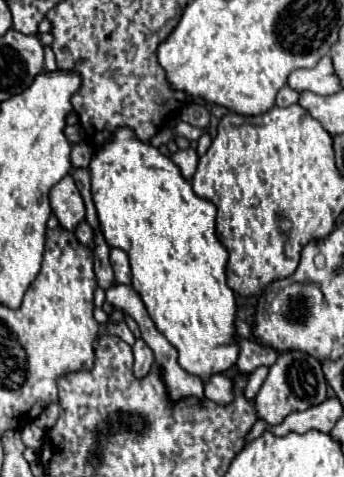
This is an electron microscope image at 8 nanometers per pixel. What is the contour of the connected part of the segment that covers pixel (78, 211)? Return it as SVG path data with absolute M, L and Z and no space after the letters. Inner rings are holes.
M65 176L59 184L55 184L49 192L51 210L57 216L59 224L65 230L75 230L79 222L85 220L85 204L71 176Z

